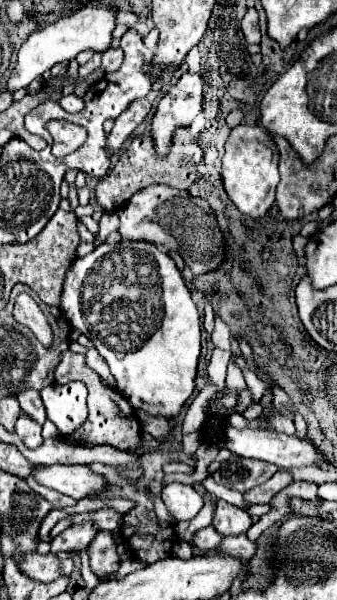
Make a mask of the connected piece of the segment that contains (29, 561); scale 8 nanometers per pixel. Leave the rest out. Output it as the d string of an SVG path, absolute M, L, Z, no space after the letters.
M23 553L17 567L23 575L27 575L29 579L41 581L41 583L51 583L63 575L61 567L59 567L59 559L53 553L49 553L49 555Z

